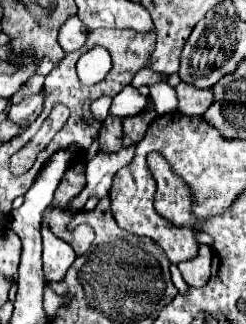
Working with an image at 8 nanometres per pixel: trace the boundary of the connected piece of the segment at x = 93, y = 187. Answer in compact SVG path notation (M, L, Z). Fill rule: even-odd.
M131 146L133 150L121 148L117 152L107 152L107 150L97 150L97 154L89 160L87 164L87 186L83 188L83 194L79 194L79 198L75 198L75 202L71 202L71 214L75 214L77 210L83 210L85 202L91 196L103 198L109 194L113 176L119 168L127 166L127 162L131 162L131 156L135 154L135 146Z

